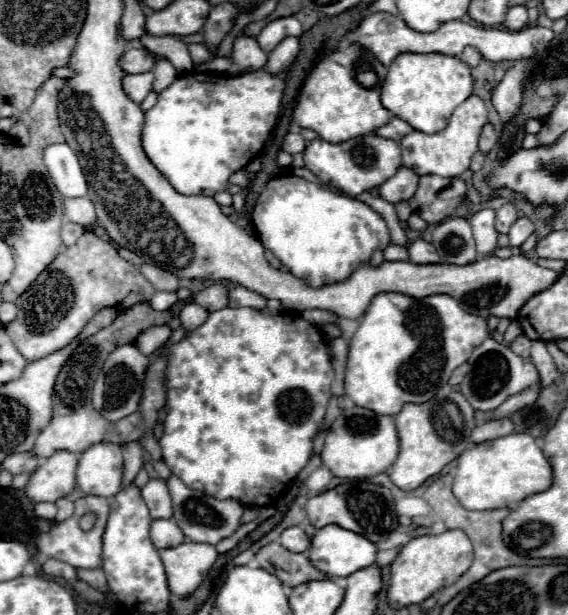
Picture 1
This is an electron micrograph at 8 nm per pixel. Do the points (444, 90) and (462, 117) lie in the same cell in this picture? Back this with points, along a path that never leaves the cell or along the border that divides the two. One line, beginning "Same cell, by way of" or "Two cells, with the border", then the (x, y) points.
Two cells, with the border (414, 129), (420, 130), (425, 134), (442, 132), (447, 127), (449, 118), (451, 118), (455, 108), (475, 92)

